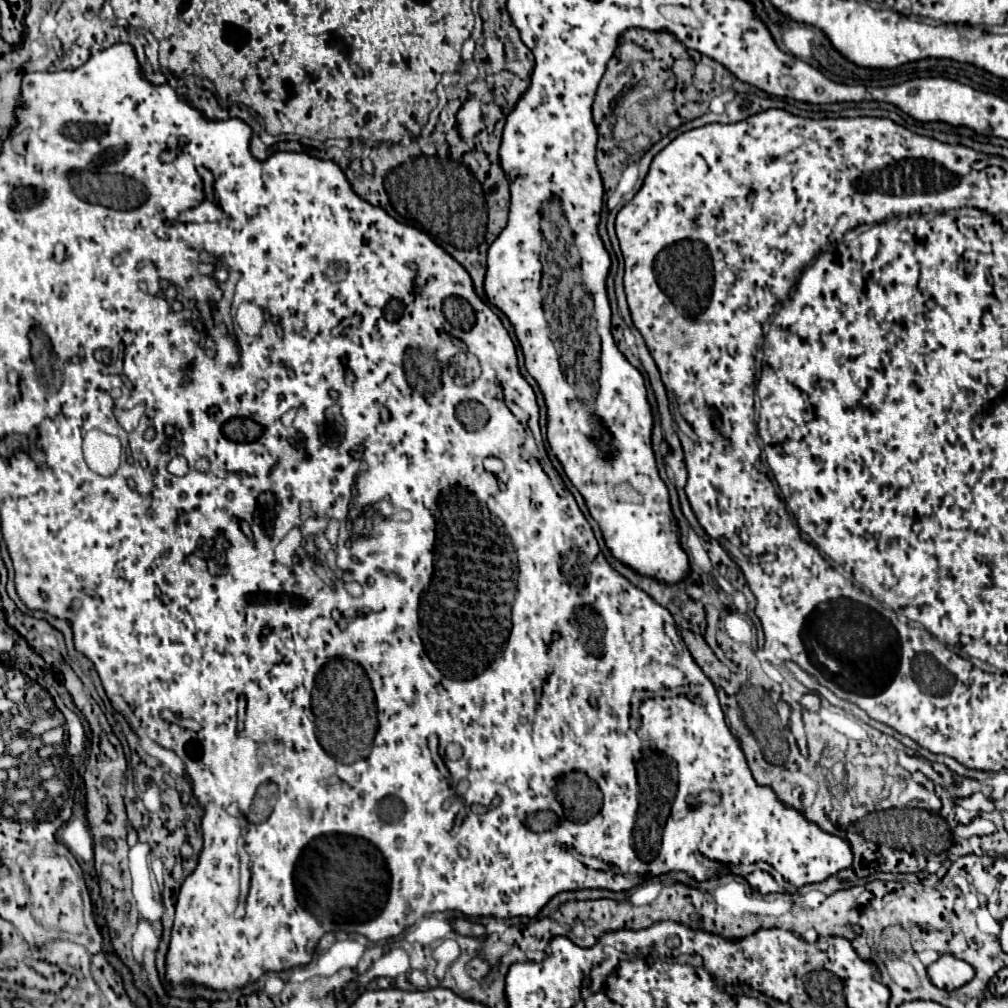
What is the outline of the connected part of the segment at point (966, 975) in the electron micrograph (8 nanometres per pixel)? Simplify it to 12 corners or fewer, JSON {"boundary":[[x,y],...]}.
{"boundary":[[948,953],[926,969],[932,985],[958,989],[974,977],[968,963]]}

